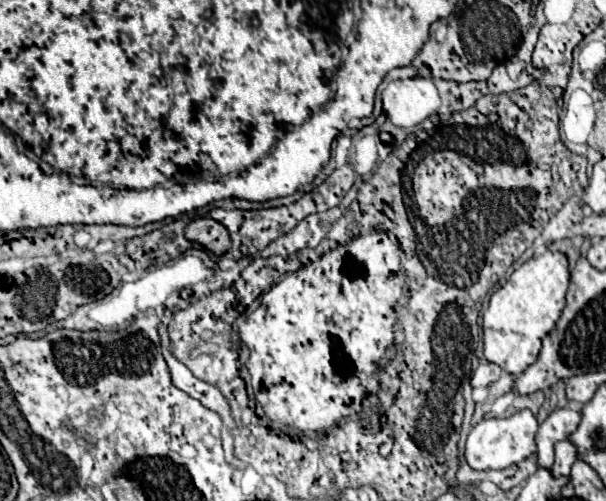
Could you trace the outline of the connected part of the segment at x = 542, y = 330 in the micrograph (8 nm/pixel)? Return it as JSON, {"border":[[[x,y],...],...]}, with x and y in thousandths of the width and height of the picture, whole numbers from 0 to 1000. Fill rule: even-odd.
{"border":[[[901,499],[851,535],[835,567],[812,587],[809,611],[795,631],[802,719],[842,747],[861,747],[884,719],[894,675],[914,655],[934,611],[937,559],[937,519],[927,503]]]}

